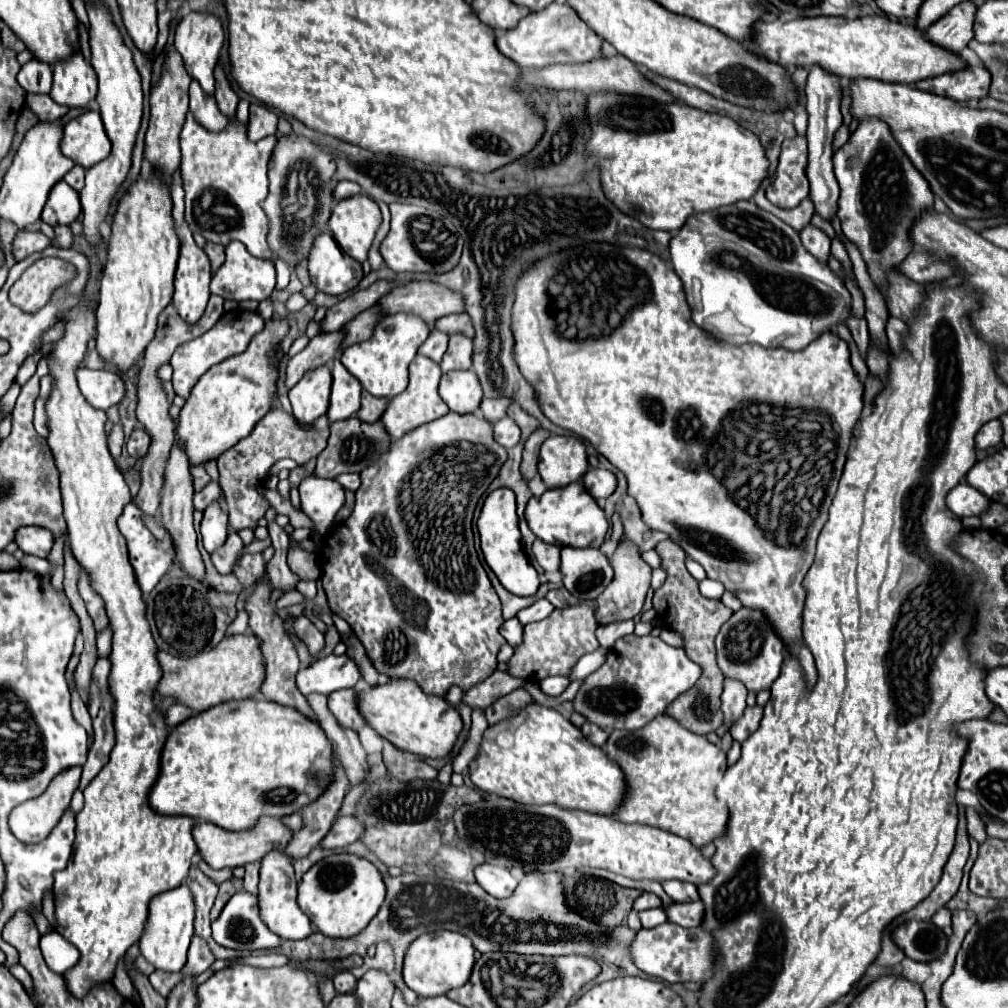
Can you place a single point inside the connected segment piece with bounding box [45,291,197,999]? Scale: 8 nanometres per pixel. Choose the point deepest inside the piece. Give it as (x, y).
(124, 854)

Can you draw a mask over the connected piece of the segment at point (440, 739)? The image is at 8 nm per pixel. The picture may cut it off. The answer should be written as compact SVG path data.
M389 679L387 683L367 687L357 693L357 707L369 727L381 737L397 749L419 757L445 757L453 749L463 727L455 707L449 707L443 697L425 695L413 679Z

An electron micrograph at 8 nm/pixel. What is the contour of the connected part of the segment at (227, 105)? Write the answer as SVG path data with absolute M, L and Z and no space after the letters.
M221 67L215 69L215 81L217 81L217 85L215 85L215 101L217 101L217 105L219 105L219 111L221 111L225 117L233 119L235 113L237 113L239 97L237 97L235 91L231 89L231 85L229 85L225 73L221 71Z

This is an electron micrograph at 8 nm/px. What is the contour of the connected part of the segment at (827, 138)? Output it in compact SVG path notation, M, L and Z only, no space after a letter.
M811 67L807 77L807 113L809 113L809 127L807 127L807 141L809 141L809 165L807 177L811 183L811 201L815 205L815 213L823 219L831 221L837 213L837 199L839 199L839 183L833 175L833 137L837 129L843 125L841 115L841 81L839 77L825 73L819 67Z

